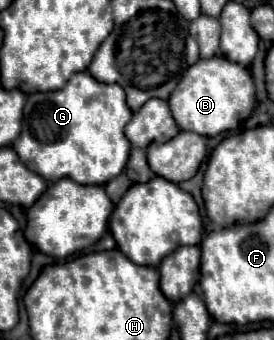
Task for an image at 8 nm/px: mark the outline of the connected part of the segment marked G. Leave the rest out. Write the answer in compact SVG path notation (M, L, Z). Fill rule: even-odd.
M88 71L74 73L66 87L48 93L32 93L24 105L22 133L18 137L18 157L32 169L40 173L46 181L54 183L68 177L82 185L104 185L122 173L130 155L130 141L124 135L124 125L130 121L132 111L126 105L126 95L120 85L108 85L96 81Z

